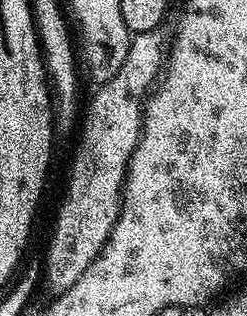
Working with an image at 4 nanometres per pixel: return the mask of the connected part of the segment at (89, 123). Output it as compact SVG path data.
M162 29L150 30L149 32L141 32L132 37L129 44L129 52L125 56L125 64L121 64L121 68L117 68L117 76L113 76L109 81L102 83L98 87L99 90L91 98L91 103L86 103L85 109L81 114L81 121L77 127L77 137L74 139L75 151L71 154L71 167L67 170L67 187L63 190L63 199L59 202L59 211L55 214L55 223L51 226L51 239L47 242L47 255L42 255L42 285L47 285L47 290L51 296L58 296L66 292L69 288L73 288L73 284L77 284L77 279L81 277L81 272L85 272L85 268L89 268L89 264L93 262L95 257L99 254L101 248L109 232L113 228L113 224L119 215L119 203L123 192L123 180L127 176L127 165L131 159L131 153L137 148L139 143L139 133L143 127L143 104L149 91L156 85L157 79L160 77L161 71L166 63L169 53L169 38L168 35L163 35Z

